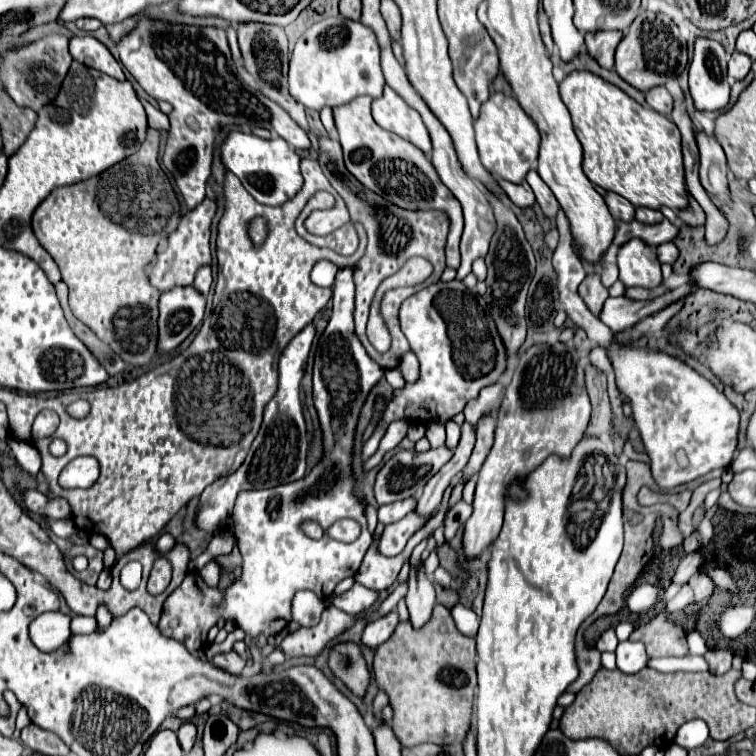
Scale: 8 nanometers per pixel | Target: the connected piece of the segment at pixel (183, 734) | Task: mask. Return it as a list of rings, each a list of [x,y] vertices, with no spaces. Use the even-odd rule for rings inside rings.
[[[193,721],[183,723],[181,729],[177,731],[177,735],[179,735],[179,743],[181,743],[183,751],[187,753],[187,751],[193,747],[193,743],[195,743],[195,735],[197,735],[197,727],[195,727],[195,723],[193,723]]]

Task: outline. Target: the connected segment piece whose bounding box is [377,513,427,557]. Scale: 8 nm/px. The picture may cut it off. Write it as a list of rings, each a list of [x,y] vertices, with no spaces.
[[[409,513],[409,515],[405,515],[405,519],[385,525],[385,531],[377,539],[377,549],[381,551],[381,555],[385,555],[385,557],[399,555],[405,549],[409,537],[419,527],[423,527],[425,521],[427,519],[421,519],[417,513]]]

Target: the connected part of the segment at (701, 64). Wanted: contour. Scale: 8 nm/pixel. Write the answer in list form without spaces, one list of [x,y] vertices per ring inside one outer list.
[[[709,37],[695,39],[689,93],[699,111],[717,111],[729,103],[728,61],[729,55],[719,41]]]

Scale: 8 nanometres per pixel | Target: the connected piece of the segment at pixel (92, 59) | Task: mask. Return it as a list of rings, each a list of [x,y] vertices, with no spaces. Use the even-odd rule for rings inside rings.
[[[89,33],[85,37],[73,37],[73,59],[81,61],[101,73],[107,73],[119,81],[125,79],[121,63],[109,53],[109,49],[101,41],[97,41]],[[77,43],[79,43],[79,47],[77,47]],[[77,49],[79,49],[79,57],[77,57]]]

